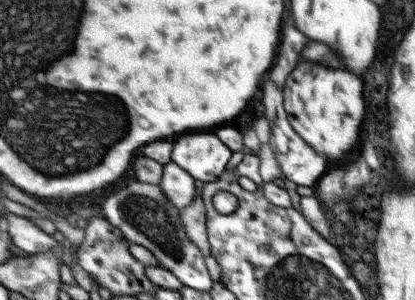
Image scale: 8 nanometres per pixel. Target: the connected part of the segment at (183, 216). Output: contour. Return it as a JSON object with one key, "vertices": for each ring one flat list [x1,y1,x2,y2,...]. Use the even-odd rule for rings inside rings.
{"vertices":[[200,192,196,200,190,202,186,208,179,210,179,222,185,231,187,239,191,241,203,257,210,255,210,246,206,236,206,210]]}

